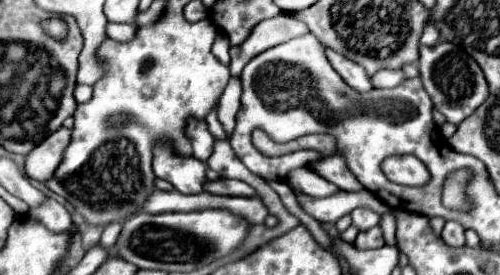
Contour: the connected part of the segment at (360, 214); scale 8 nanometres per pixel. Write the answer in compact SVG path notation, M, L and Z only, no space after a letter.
M357 207L355 211L351 211L351 219L359 231L365 231L379 223L379 215L375 215L373 211L367 211L365 207Z

